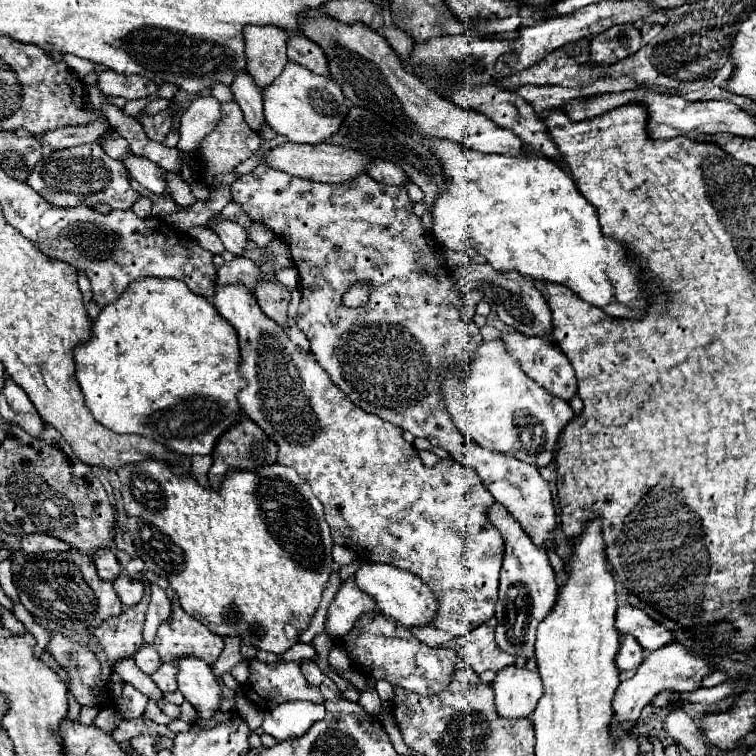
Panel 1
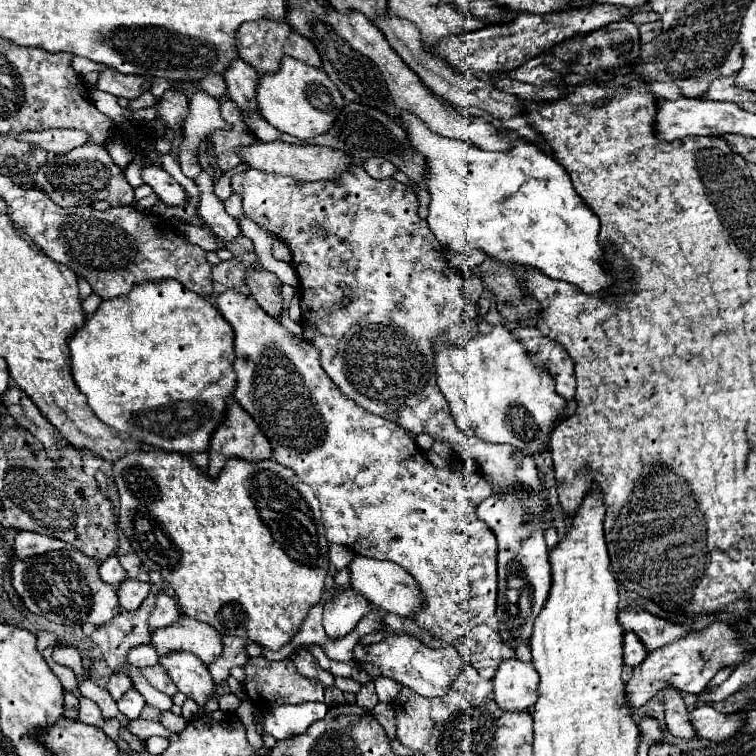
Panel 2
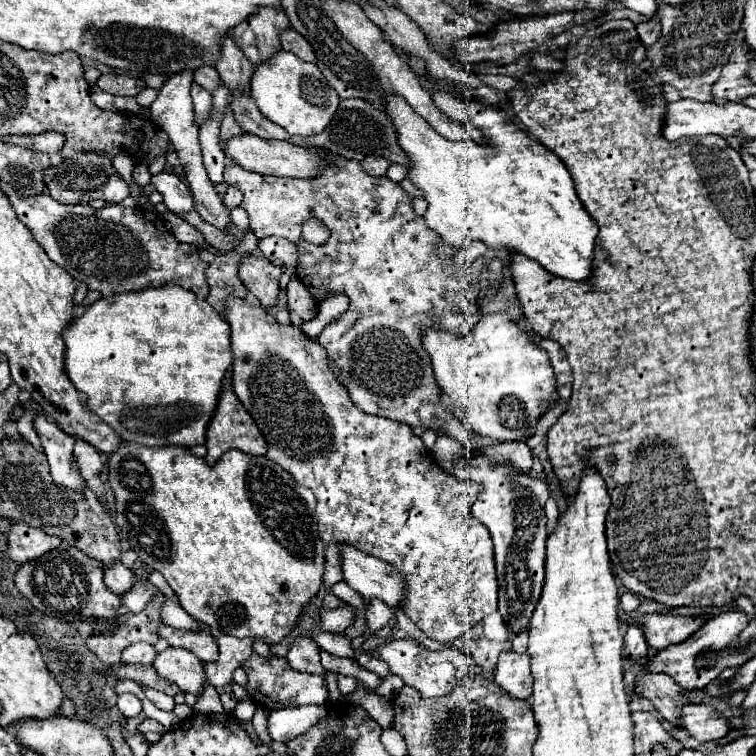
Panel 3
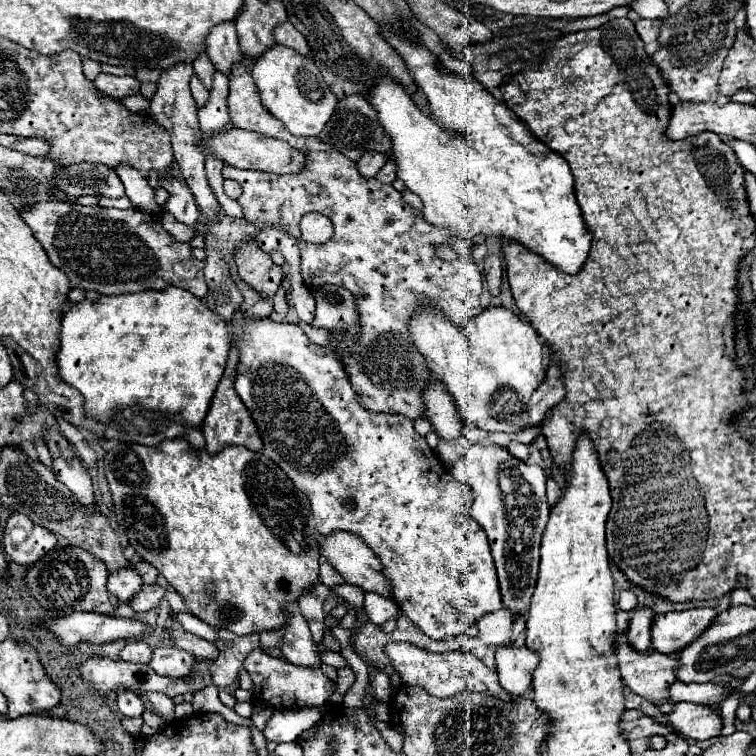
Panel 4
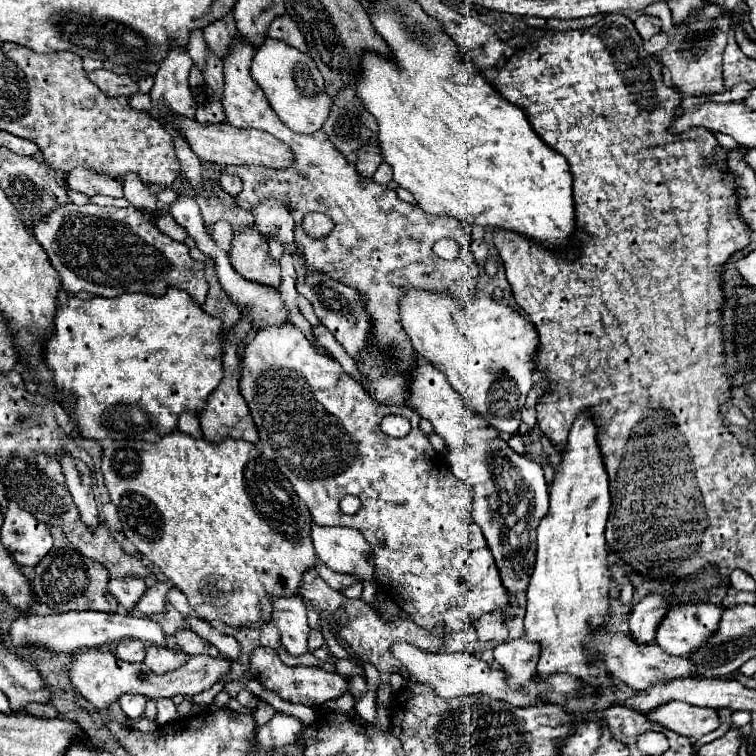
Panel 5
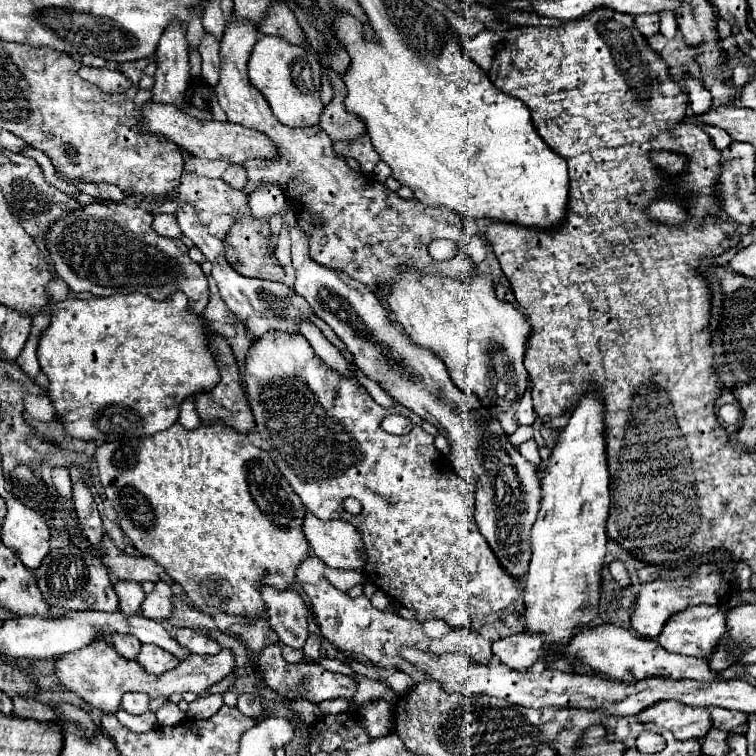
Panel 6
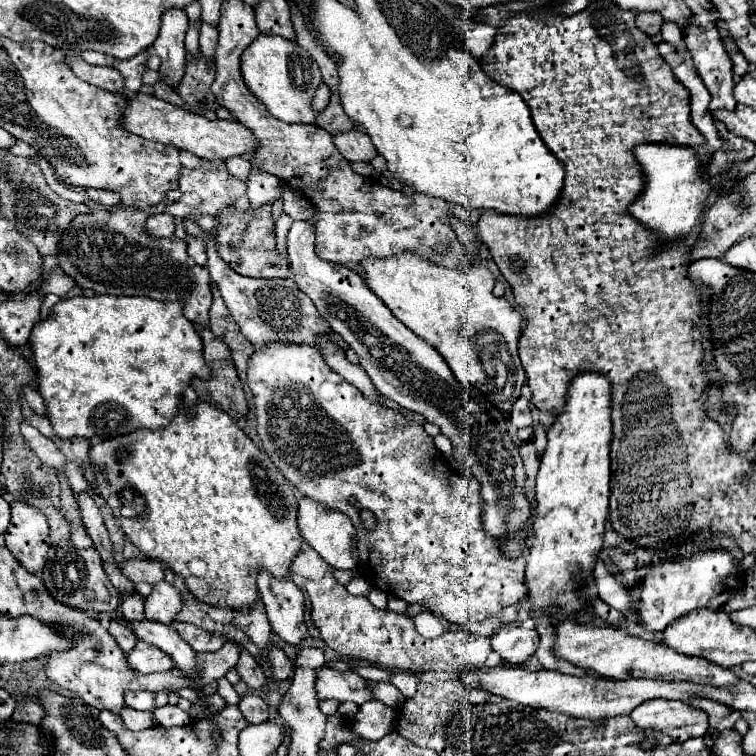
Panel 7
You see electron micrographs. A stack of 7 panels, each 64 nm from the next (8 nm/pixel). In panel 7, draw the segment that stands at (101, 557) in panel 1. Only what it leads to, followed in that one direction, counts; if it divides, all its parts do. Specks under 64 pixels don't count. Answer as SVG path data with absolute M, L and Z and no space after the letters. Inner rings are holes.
M122 592L120 614L128 620L142 620L144 618L144 596L138 592Z

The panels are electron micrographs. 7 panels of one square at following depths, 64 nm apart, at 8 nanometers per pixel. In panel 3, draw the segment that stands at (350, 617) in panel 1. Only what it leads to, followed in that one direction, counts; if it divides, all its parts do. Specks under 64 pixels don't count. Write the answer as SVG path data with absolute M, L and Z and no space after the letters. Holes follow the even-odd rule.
M344 604L340 608L322 608L320 610L320 618L322 618L322 628L326 632L334 632L334 634L342 634L346 628L350 628L356 620L356 608L350 604Z

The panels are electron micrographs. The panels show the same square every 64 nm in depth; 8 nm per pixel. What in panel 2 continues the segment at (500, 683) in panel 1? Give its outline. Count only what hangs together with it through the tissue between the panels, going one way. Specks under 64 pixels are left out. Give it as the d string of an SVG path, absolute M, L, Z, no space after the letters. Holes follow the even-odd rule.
M516 658L504 660L492 682L496 704L506 712L526 712L538 700L540 676L532 664Z

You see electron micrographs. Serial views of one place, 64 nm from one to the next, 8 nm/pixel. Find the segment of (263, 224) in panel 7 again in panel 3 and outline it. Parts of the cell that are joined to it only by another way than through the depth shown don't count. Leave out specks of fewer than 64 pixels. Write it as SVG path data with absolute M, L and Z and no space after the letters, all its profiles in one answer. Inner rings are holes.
M246 256L240 266L240 280L260 300L262 306L276 306L282 272L266 258Z

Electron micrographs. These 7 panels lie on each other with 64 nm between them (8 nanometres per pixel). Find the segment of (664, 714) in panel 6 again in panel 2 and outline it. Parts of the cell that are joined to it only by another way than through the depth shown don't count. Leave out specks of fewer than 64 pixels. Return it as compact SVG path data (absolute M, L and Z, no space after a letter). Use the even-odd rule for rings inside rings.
M700 706L692 712L692 724L698 734L698 738L708 738L710 742L724 742L732 738L748 720L748 716L742 716L746 710L740 710L736 714L722 714L716 712L712 706Z

